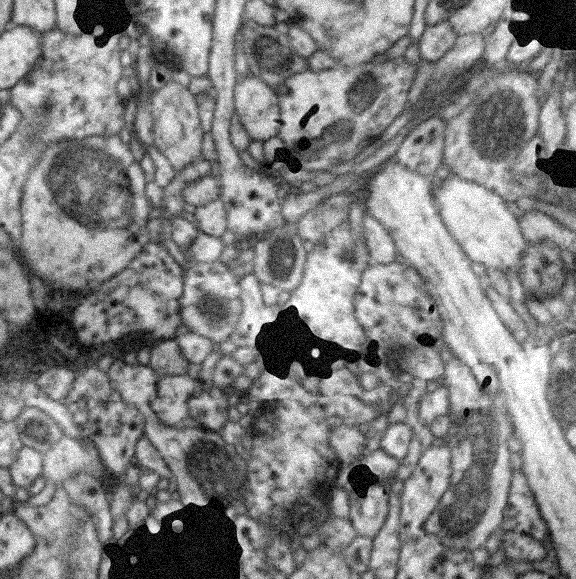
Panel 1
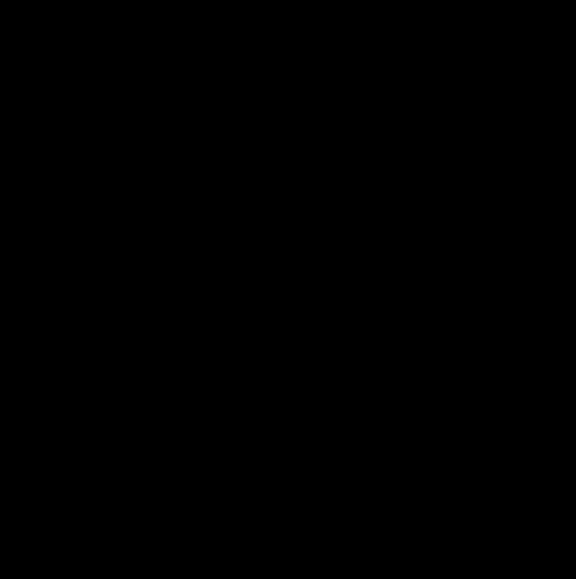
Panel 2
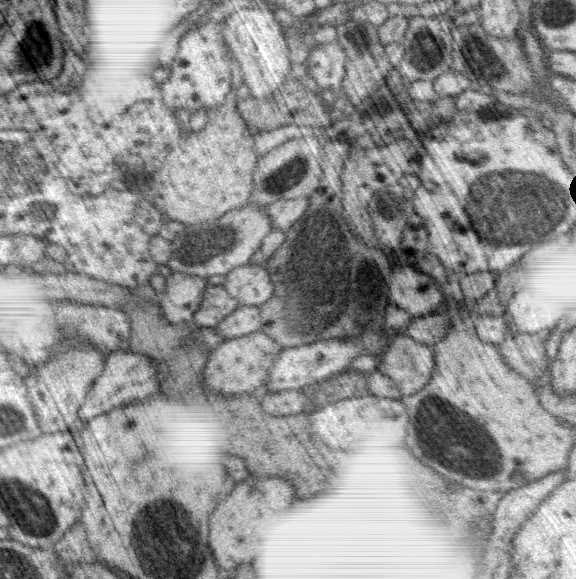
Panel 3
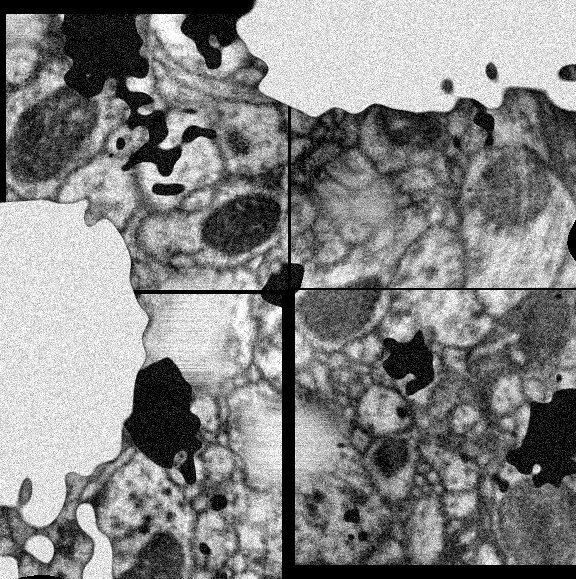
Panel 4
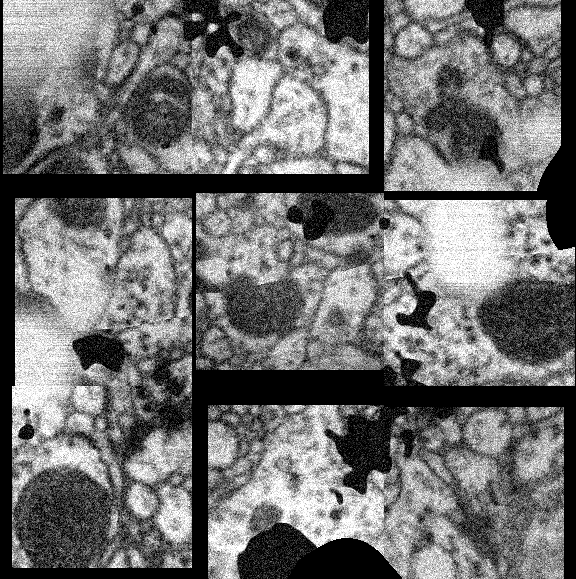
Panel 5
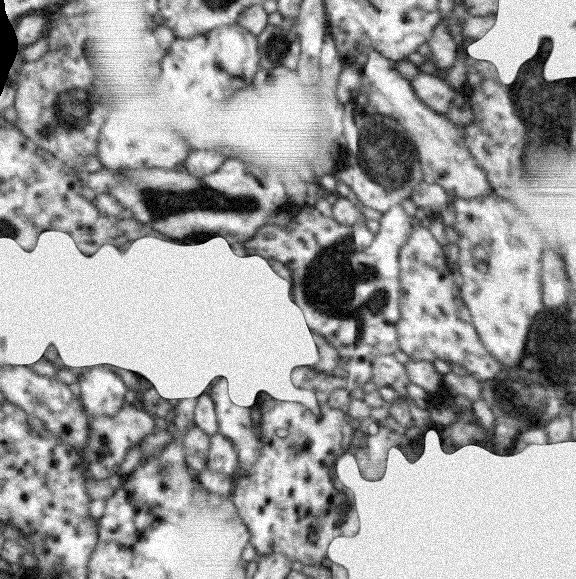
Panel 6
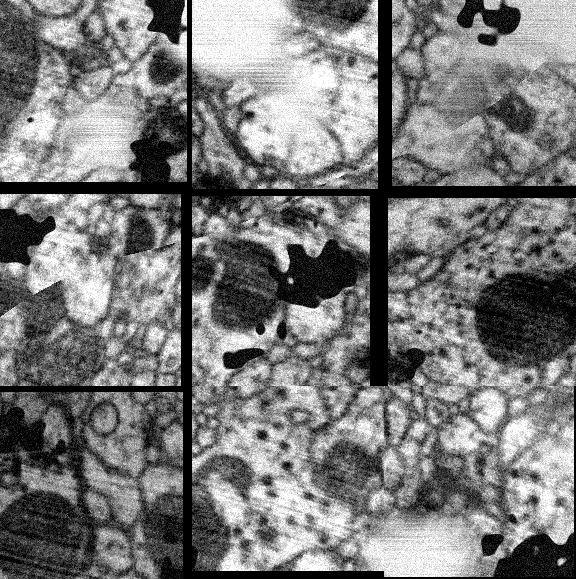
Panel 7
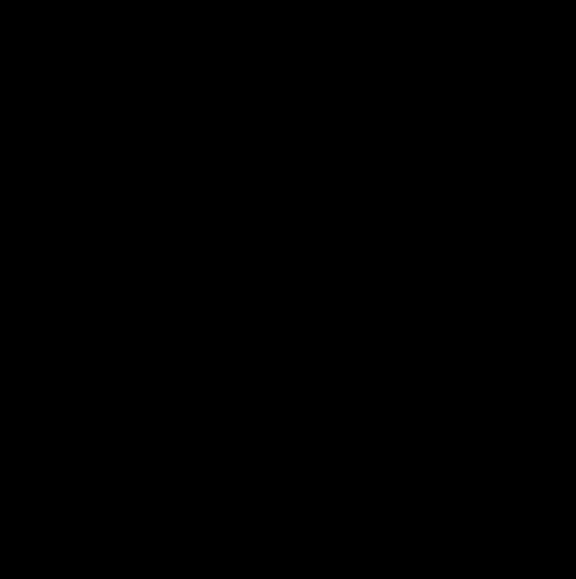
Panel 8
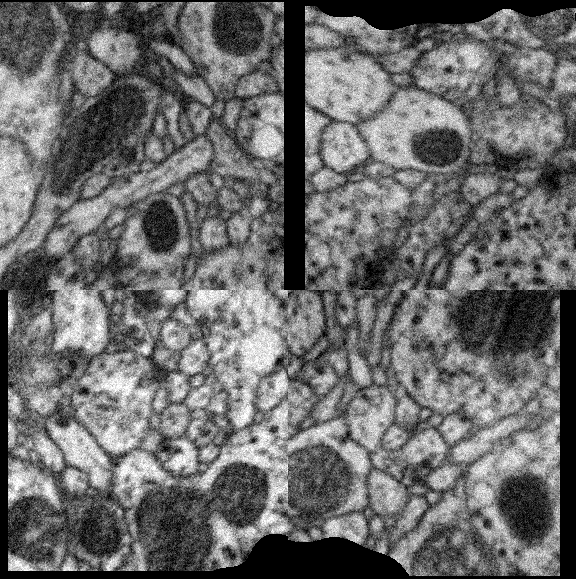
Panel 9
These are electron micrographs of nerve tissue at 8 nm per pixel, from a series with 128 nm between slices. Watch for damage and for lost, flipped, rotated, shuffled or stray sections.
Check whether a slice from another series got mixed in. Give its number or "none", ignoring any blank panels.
3

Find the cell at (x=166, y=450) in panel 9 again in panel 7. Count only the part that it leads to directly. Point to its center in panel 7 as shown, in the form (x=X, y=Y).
(x=175, y=440)

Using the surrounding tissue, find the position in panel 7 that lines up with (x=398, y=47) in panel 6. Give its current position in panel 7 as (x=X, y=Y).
(x=130, y=44)

